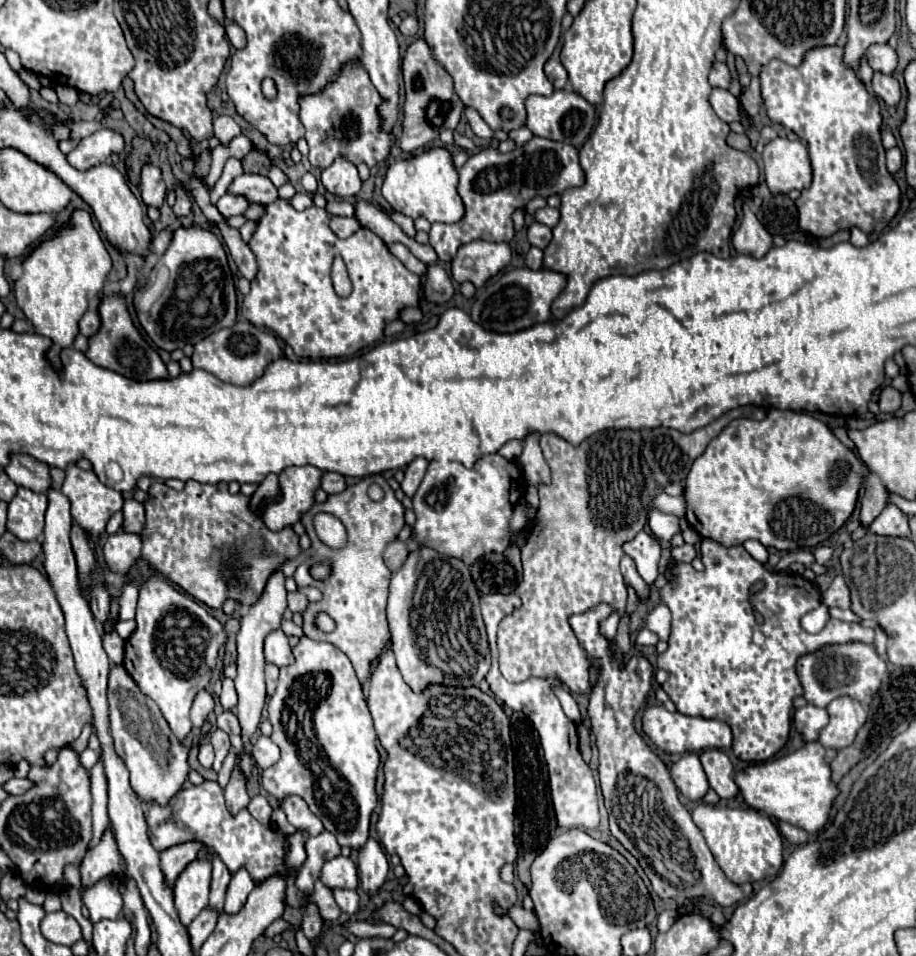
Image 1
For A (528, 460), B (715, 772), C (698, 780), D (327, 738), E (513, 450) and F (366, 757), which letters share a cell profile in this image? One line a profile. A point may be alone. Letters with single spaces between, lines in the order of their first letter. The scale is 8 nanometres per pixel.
A
B
C
D F
E

